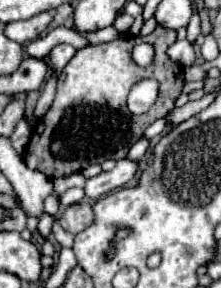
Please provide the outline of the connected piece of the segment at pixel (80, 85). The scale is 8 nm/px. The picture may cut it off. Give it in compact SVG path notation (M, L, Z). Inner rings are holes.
M156 25L156 29L150 35L140 37L140 41L150 41L156 45L156 59L150 67L140 67L134 63L134 37L120 37L98 45L90 43L76 51L76 55L68 61L68 67L64 67L58 77L58 91L52 107L38 121L32 133L28 153L36 155L38 159L36 171L48 175L50 179L58 179L78 173L92 163L122 159L142 137L146 127L174 107L176 97L182 93L184 75L180 75L182 67L166 55L166 49L176 41L176 31ZM140 79L156 79L160 83L160 95L148 113L132 115L126 99L128 91L140 83Z

